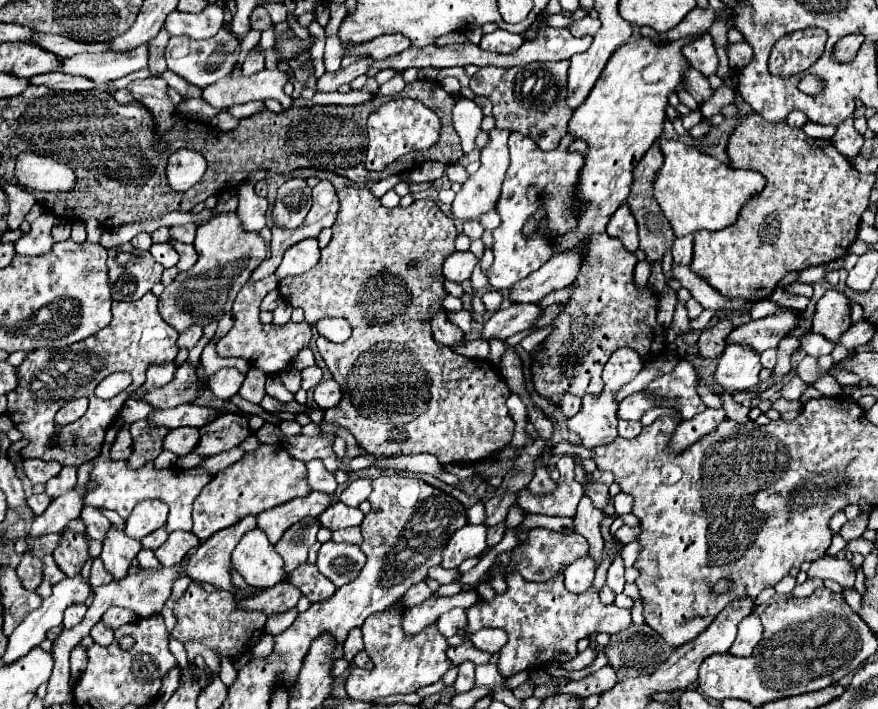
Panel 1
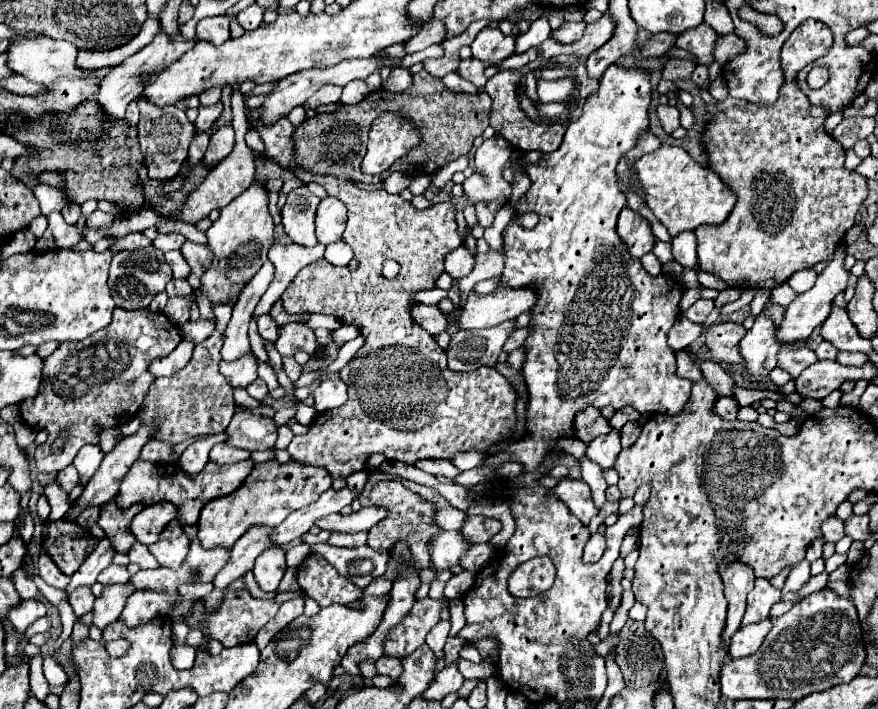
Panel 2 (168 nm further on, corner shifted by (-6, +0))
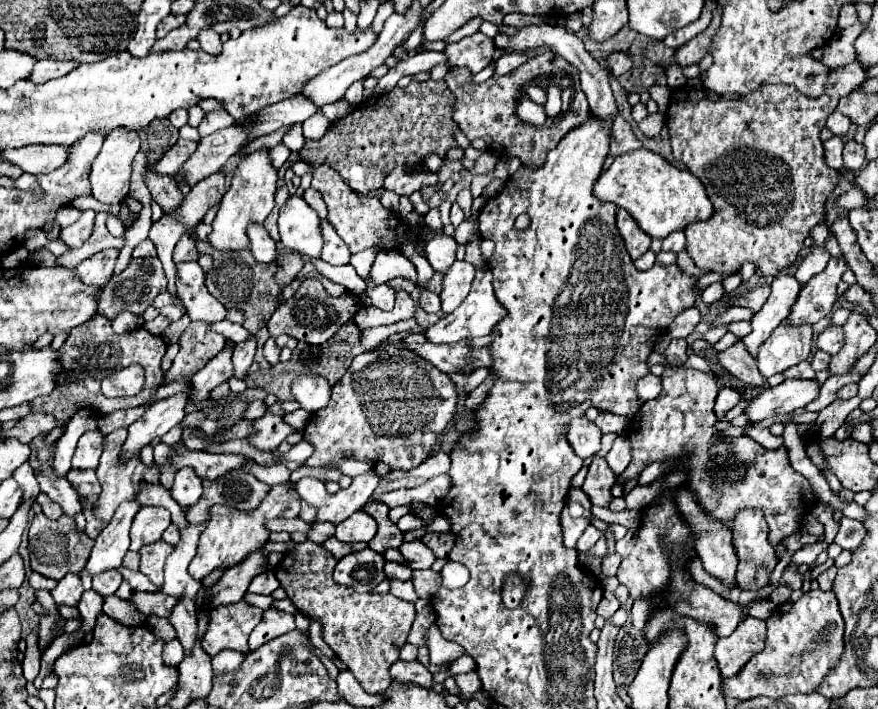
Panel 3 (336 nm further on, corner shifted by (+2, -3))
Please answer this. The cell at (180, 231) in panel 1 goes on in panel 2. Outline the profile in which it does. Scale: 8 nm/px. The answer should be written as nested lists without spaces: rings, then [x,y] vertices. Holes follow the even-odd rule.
[[[165,233],[165,235],[159,235],[153,245],[159,247],[163,253],[165,251],[171,251],[171,249],[179,249],[187,239],[181,235],[181,233]]]

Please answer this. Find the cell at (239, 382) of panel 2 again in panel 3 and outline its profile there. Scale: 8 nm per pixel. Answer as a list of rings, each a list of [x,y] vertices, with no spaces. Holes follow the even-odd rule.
[[[249,336],[245,342],[237,344],[233,350],[233,368],[235,368],[235,378],[245,378],[247,368],[253,364],[253,356],[257,350],[257,338]]]

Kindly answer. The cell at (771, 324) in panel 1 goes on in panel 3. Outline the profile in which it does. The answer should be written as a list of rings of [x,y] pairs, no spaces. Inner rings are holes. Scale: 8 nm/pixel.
[[[843,256],[831,258],[827,268],[819,274],[815,274],[801,290],[789,320],[791,326],[797,324],[815,324],[817,320],[829,316],[833,310],[833,304],[837,300],[837,284],[847,270],[847,262]]]

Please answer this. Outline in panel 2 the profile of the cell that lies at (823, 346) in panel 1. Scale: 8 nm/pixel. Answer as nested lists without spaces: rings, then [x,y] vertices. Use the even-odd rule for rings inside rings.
[[[821,341],[819,347],[815,349],[815,353],[817,353],[817,359],[835,359],[837,357],[837,349],[827,341]]]

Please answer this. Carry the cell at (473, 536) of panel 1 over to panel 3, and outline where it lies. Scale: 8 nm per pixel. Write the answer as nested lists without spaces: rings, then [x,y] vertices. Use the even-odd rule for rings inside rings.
[[[421,540],[403,542],[399,546],[399,552],[403,554],[403,558],[407,560],[407,566],[411,570],[425,570],[425,568],[431,568],[431,564],[435,562],[433,552]]]

